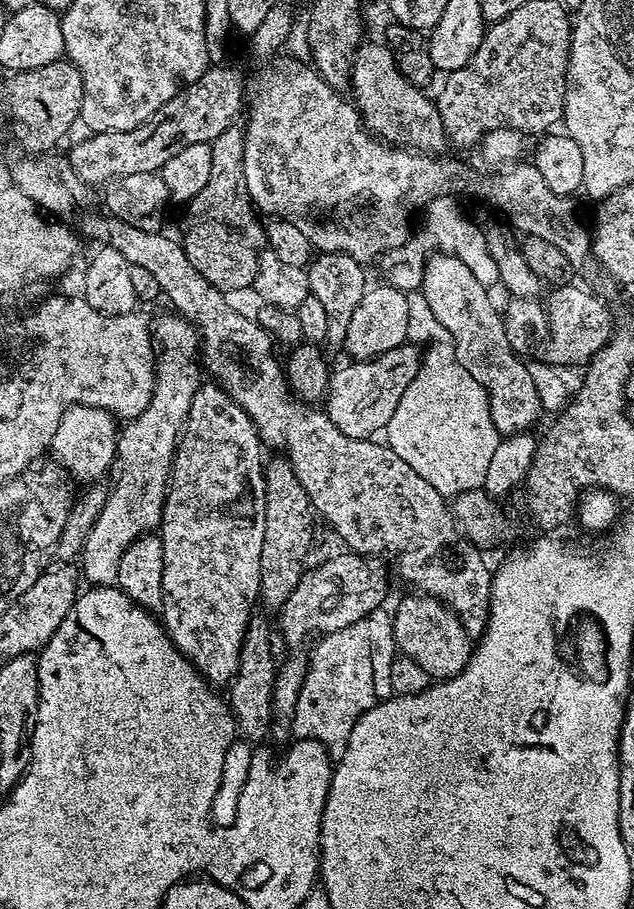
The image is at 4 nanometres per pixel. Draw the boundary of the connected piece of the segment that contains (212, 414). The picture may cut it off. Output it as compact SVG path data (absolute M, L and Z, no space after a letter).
M201 383L194 402L190 402L188 417L176 444L158 535L164 559L164 630L176 649L213 686L231 685L236 676L248 621L254 615L252 603L260 600L262 538L266 538L266 482L260 451L260 435L246 410L219 384Z

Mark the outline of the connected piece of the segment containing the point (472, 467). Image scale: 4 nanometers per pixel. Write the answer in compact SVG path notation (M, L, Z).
M422 290L409 291L407 341L417 346L432 342L434 346L423 353L418 374L410 382L394 415L384 431L384 440L394 450L398 458L417 471L430 486L434 486L445 498L454 498L463 492L479 489L485 480L491 456L500 445L501 435L493 422L489 408L489 396L485 387L464 366L457 363L451 336L441 322L434 316L430 304Z

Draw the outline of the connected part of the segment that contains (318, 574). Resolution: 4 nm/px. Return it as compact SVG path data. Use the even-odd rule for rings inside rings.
M340 550L317 568L309 567L303 578L294 586L294 594L286 598L278 610L280 632L288 644L300 644L307 636L327 634L341 630L359 620L367 621L372 611L388 596L388 576L383 563L359 556L356 552Z

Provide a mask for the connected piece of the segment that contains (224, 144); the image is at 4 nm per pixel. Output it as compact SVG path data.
M233 126L222 130L218 138L211 142L210 150L211 166L210 179L205 187L192 197L185 205L186 218L184 220L184 236L182 243L186 250L186 256L190 264L204 278L212 281L213 286L225 294L233 294L240 290L248 290L253 287L257 276L260 257L265 249L267 238L264 234L264 224L258 210L250 198L249 187L246 183L246 170L244 169L244 128Z

